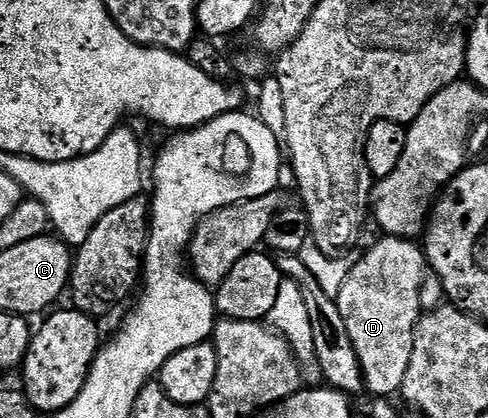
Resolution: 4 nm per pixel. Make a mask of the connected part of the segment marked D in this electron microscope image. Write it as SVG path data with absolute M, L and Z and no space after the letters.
M385 236L356 261L336 298L365 375L366 389L373 391L374 397L389 398L392 392L400 393L403 378L407 378L417 321L423 315L420 294L426 275L427 261L420 243Z

